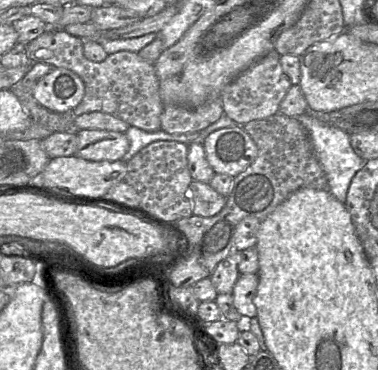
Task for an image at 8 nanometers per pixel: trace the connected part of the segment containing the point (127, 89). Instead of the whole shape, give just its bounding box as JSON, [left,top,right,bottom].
[27,29,164,131]

